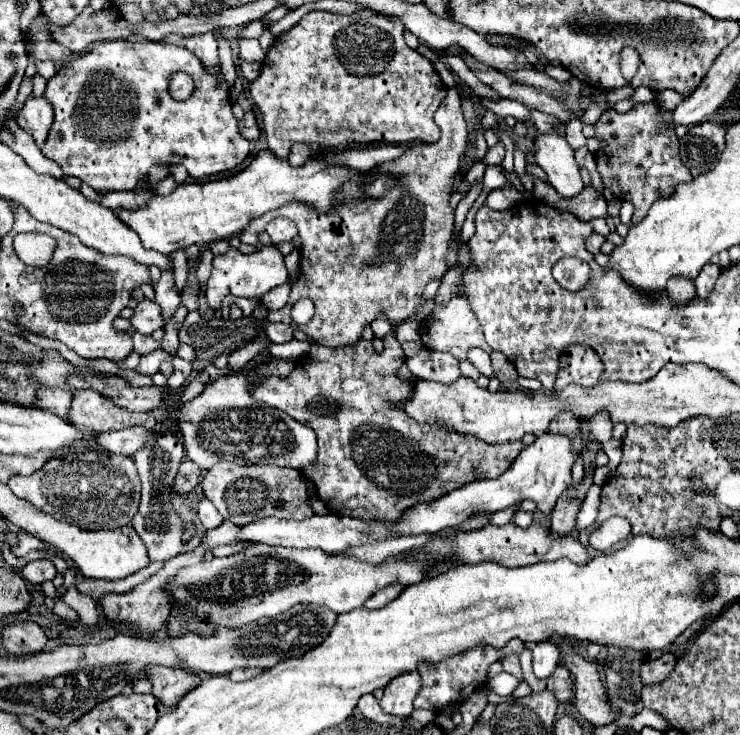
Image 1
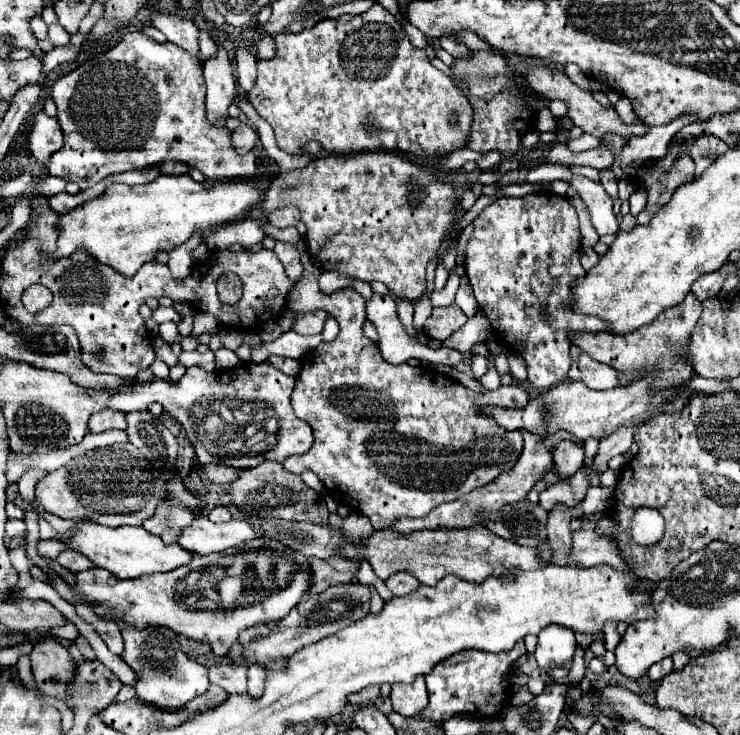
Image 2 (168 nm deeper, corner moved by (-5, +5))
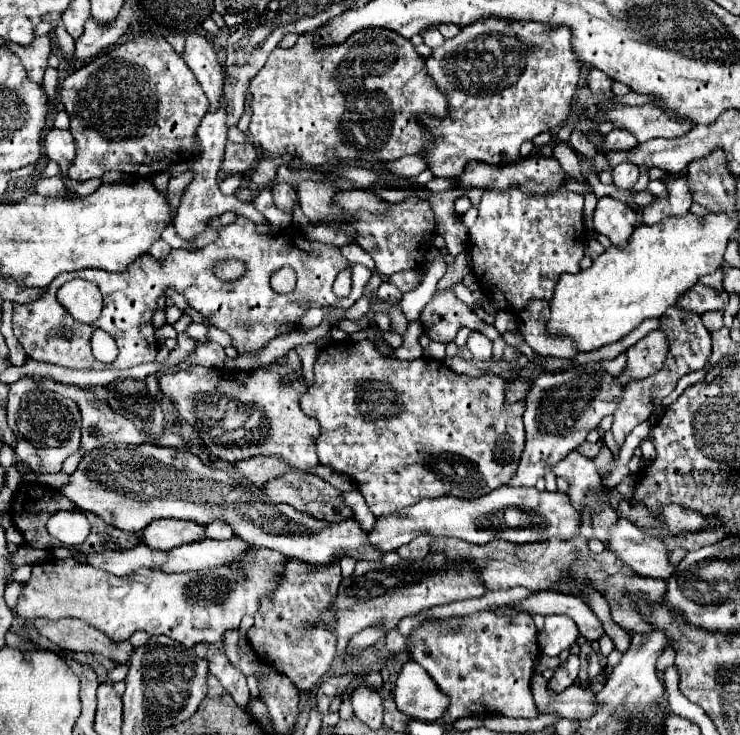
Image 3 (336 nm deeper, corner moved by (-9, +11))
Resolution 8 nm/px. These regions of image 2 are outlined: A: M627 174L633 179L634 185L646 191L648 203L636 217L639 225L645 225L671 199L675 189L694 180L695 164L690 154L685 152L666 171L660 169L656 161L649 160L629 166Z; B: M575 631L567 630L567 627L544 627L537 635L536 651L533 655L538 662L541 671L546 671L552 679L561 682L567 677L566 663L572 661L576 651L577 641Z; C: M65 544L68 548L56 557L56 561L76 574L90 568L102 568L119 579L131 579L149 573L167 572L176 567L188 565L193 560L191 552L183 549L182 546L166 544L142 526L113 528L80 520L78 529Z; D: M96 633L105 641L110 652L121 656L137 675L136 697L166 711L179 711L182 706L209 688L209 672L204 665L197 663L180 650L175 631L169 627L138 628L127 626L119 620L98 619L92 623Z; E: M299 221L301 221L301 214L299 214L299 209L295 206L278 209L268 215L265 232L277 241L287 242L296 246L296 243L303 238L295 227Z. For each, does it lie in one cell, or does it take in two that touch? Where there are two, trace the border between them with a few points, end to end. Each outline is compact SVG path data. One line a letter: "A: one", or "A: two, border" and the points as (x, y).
A: one
B: one
C: two, border (67, 549), (81, 552), (95, 567)
D: two, border (114, 621), (119, 628), (124, 644), (121, 655)
E: two, border (268, 222), (270, 225), (278, 228), (294, 226)

